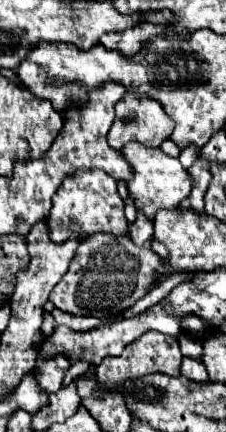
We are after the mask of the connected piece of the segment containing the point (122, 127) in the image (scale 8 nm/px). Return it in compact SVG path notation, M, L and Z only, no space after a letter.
M126 92L126 96L116 104L116 118L108 132L108 144L120 150L128 142L140 142L150 148L158 148L162 140L168 138L174 122L162 112L162 106L136 92Z

